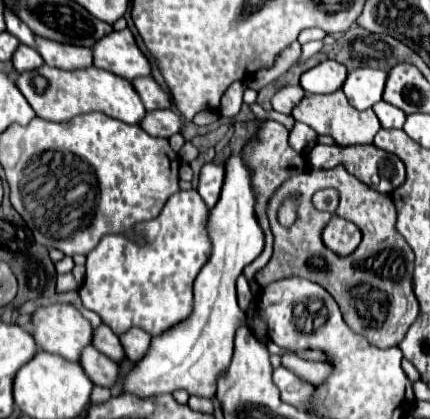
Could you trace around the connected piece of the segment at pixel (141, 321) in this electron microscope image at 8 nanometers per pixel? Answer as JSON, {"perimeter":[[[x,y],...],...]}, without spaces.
{"perimeter":[[[196,189],[178,191],[170,197],[156,219],[136,225],[134,239],[122,233],[110,233],[108,237],[102,237],[100,245],[88,253],[84,283],[78,291],[84,307],[98,313],[102,323],[108,325],[116,335],[122,335],[132,327],[140,327],[148,329],[152,337],[158,337],[164,329],[172,329],[172,325],[184,321],[184,317],[192,313],[192,283],[212,253],[212,243],[206,231],[208,215],[210,209],[204,207],[204,201]]]}

